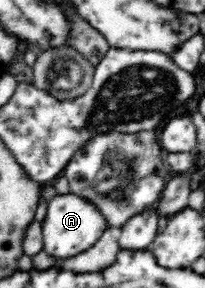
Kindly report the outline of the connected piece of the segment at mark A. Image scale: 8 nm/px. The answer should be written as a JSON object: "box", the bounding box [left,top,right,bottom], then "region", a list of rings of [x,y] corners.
{"box":[42,193,106,260],"region":[[[75,193],[56,194],[47,205],[47,214],[43,219],[42,233],[44,251],[60,260],[70,259],[86,249],[90,249],[106,231],[106,216],[91,201]]]}

